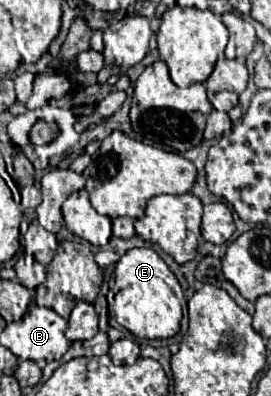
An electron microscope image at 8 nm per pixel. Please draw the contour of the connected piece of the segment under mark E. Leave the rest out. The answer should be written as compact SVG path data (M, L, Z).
M149 247L127 251L114 270L114 287L106 295L109 311L127 331L141 339L169 339L180 332L181 302L186 302L177 277Z

